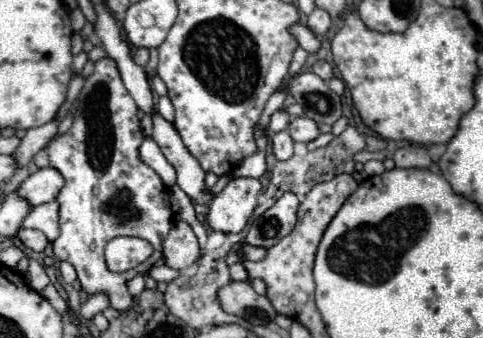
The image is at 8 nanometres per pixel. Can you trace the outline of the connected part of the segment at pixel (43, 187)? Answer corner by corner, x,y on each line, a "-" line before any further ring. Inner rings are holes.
47,166
47,168
39,168
35,174
31,174
19,186
17,192
23,198
27,198
31,206
37,206
37,204
45,204
49,200
55,200
57,192
61,192
63,184
65,184
65,180
63,180
61,172

